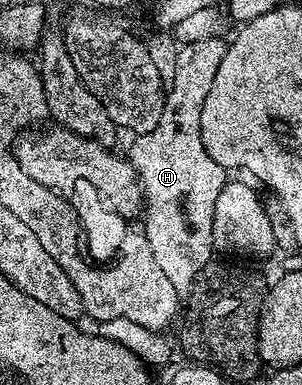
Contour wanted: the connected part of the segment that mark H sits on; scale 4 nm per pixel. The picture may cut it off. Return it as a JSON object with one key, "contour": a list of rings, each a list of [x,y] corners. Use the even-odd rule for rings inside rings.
{"contour":[[[222,37],[205,39],[204,41],[192,41],[183,43],[177,49],[178,56],[174,59],[174,80],[169,80],[166,91],[166,104],[160,113],[160,121],[156,129],[152,129],[143,135],[133,136],[134,144],[130,147],[128,161],[138,178],[138,184],[142,187],[144,200],[144,215],[146,211],[146,228],[144,234],[148,245],[152,249],[152,257],[156,257],[156,263],[165,268],[168,281],[172,281],[172,289],[178,291],[179,296],[185,297],[190,293],[190,287],[196,281],[201,266],[205,263],[211,242],[211,211],[216,205],[216,197],[220,197],[220,189],[228,181],[227,168],[221,167],[204,149],[204,141],[198,143],[200,123],[194,123],[194,119],[200,119],[200,113],[204,109],[204,97],[208,97],[208,89],[212,89],[212,80],[216,77],[214,72],[214,51],[218,51],[218,59],[224,61],[228,43]]]}

